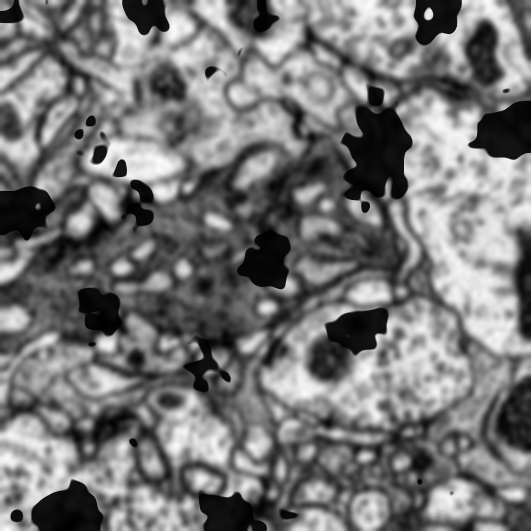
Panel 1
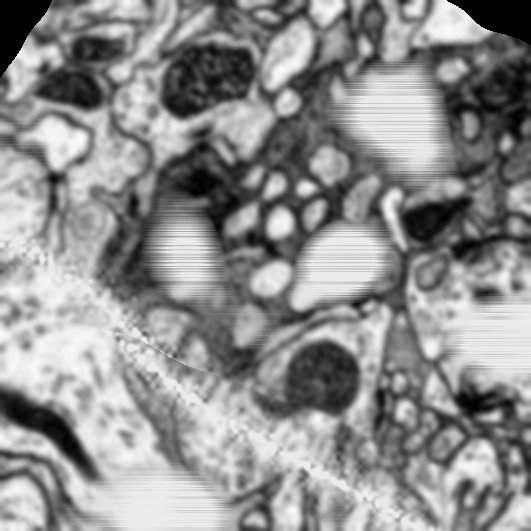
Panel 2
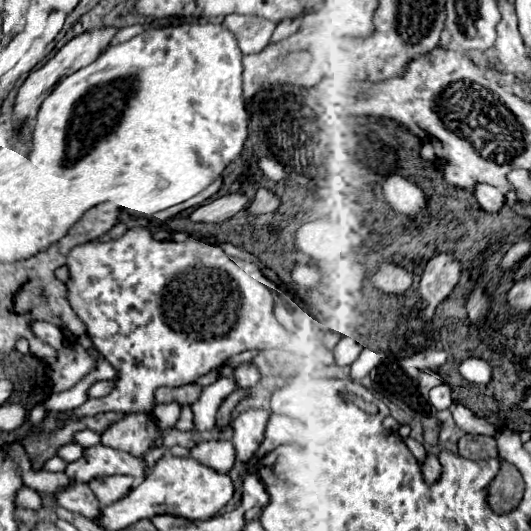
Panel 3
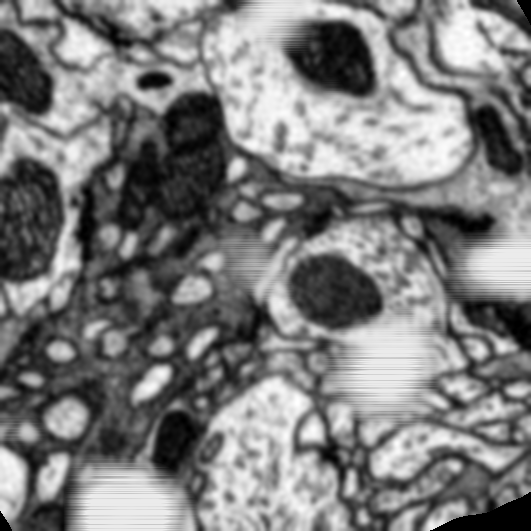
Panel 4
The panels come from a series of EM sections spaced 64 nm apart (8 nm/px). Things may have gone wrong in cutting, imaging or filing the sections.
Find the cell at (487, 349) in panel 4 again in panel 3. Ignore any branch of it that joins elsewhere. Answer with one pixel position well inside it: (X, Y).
(101, 388)

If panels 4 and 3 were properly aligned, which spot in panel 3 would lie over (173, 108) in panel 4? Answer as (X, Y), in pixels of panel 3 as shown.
(289, 79)

